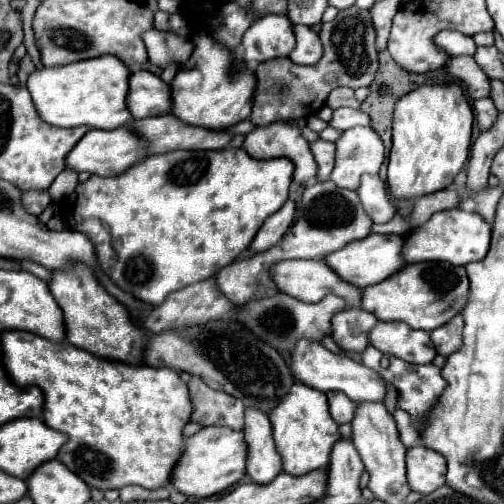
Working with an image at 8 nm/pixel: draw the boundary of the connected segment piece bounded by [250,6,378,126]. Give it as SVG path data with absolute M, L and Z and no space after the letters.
M358 6L340 10L332 22L320 26L320 40L324 44L324 56L314 66L292 64L290 58L274 58L258 64L256 78L256 98L250 120L256 126L268 126L278 120L294 120L314 116L324 104L330 90L338 86L360 88L370 86L374 74L378 70L378 52L374 46L374 26L370 22L368 10L360 10Z

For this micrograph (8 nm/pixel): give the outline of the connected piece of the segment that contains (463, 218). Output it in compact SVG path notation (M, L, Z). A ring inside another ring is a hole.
M460 208L442 210L436 212L426 224L412 230L412 234L404 242L402 256L408 264L438 260L438 262L454 262L454 266L466 266L470 262L482 260L488 254L490 232L492 226L476 212L464 212Z

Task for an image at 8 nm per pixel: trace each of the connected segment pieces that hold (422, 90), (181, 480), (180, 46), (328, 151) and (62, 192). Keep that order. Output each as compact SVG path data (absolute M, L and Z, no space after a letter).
M420 86L406 94L394 110L392 150L388 158L388 188L392 198L418 198L452 184L470 152L474 114L464 90L452 86Z
M206 426L200 428L194 436L184 440L184 450L176 462L176 468L172 470L170 484L172 488L186 496L206 498L236 484L244 476L244 472L246 472L244 432L234 432L224 426Z
M146 30L142 34L142 40L148 50L148 58L152 64L164 68L168 62L184 64L192 54L192 42L180 36L174 36L172 32L158 32L158 30Z
M316 140L310 144L310 150L316 158L318 164L318 178L326 180L334 168L336 162L336 146L334 142L326 142L326 140Z
M66 168L66 170L52 182L52 186L48 188L48 194L52 196L52 200L60 200L60 198L72 194L76 186L78 186L78 174L76 174L74 170Z

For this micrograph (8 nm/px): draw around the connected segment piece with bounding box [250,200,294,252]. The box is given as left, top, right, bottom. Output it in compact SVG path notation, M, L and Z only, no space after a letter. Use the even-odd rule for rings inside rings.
M288 200L276 214L272 214L262 224L262 228L258 230L258 234L254 236L254 240L250 244L250 250L264 252L264 250L272 248L274 244L278 244L282 240L282 236L286 234L286 230L290 228L292 220L294 220L294 202Z

